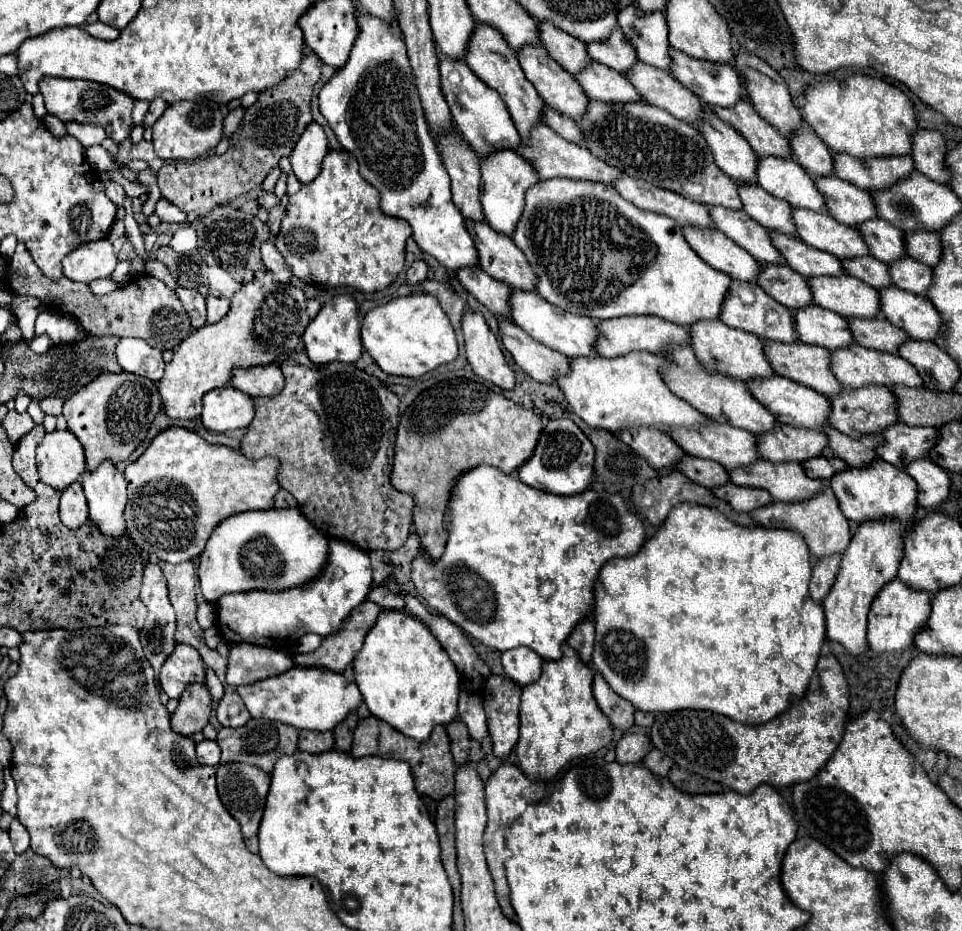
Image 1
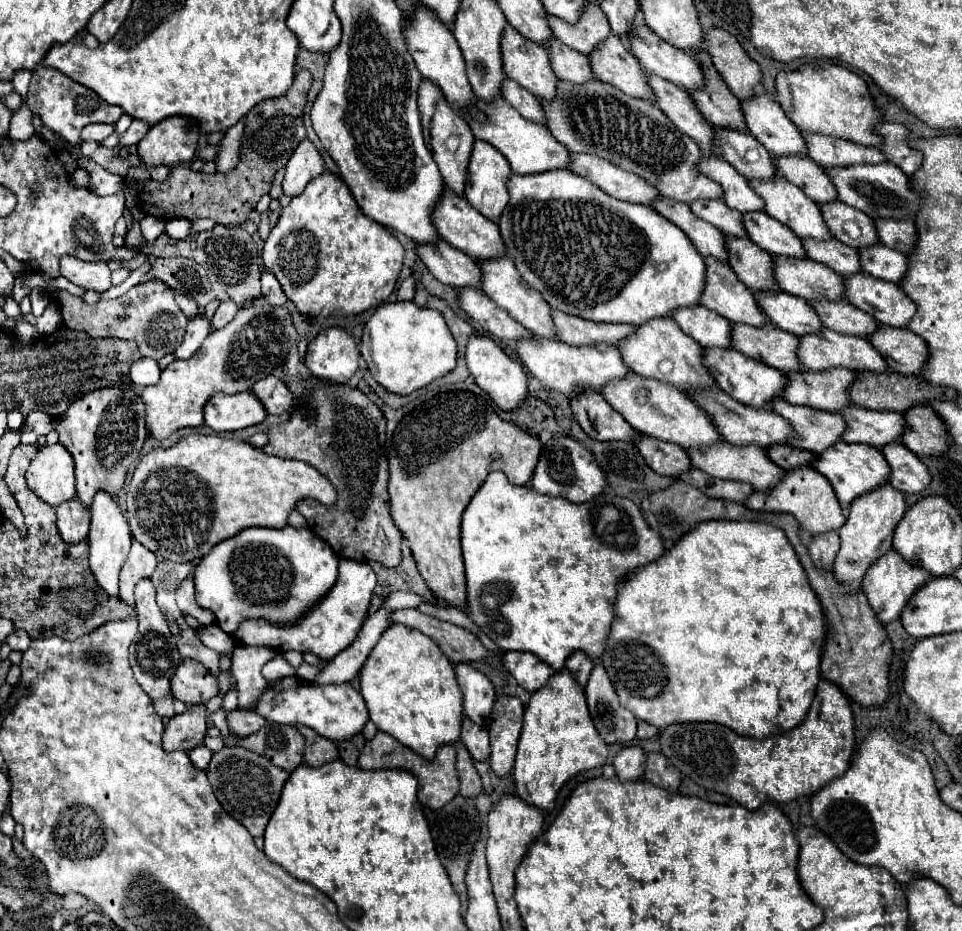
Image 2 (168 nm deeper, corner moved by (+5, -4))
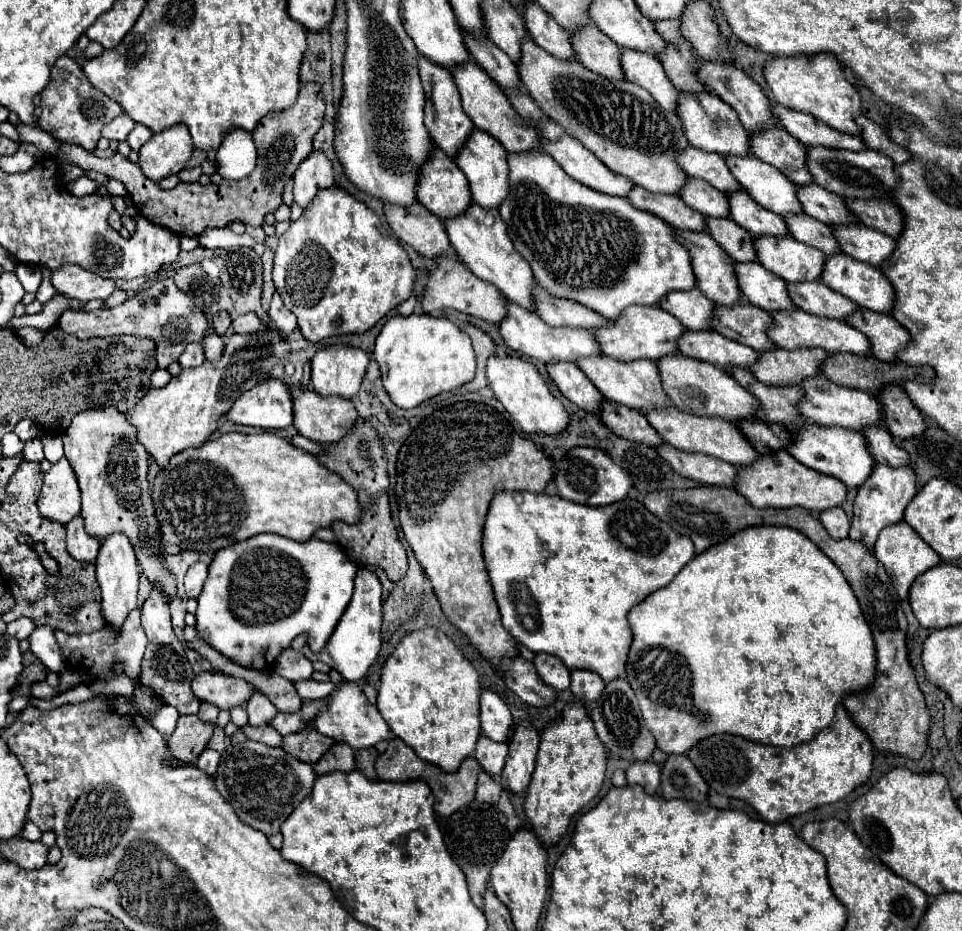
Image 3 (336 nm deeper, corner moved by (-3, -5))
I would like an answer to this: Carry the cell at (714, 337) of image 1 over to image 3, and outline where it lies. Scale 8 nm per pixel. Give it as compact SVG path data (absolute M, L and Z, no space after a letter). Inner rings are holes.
M696 287L690 291L670 291L658 305L674 315L686 329L710 329L714 303L706 299L706 295L702 295L702 291Z

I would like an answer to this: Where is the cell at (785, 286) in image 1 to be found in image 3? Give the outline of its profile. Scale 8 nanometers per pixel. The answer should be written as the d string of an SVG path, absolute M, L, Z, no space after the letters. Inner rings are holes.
M704 217L706 231L710 237L734 259L734 261L756 261L752 235L738 227L730 217Z

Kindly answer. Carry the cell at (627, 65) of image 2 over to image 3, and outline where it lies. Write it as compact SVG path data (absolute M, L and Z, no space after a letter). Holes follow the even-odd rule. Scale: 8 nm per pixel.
M594 25L578 27L578 31L570 35L570 43L576 51L578 61L586 69L600 73L608 79L624 79L620 71L618 45L610 37L602 35L602 31L598 31Z

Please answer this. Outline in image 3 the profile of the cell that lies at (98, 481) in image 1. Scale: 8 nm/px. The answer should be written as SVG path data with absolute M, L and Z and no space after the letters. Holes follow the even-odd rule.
M114 533L110 535L102 545L100 545L100 553L96 559L96 579L100 585L100 593L102 593L102 617L106 621L108 627L114 627L114 631L122 631L122 623L128 617L128 613L132 609L136 609L136 595L138 595L138 565L136 565L136 557L134 551L130 549L130 541L126 539L126 535Z

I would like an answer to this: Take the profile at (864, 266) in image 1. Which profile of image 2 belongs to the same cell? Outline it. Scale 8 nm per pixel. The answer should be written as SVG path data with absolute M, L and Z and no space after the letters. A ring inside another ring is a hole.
M804 240L804 246L808 250L808 258L832 268L842 276L854 276L862 272L858 252L838 240L830 240L830 242Z

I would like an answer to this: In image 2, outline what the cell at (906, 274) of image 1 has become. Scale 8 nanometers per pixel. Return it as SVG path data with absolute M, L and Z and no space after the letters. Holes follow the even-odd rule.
M870 246L870 250L860 250L862 268L878 280L900 284L908 272L908 258L888 246Z

